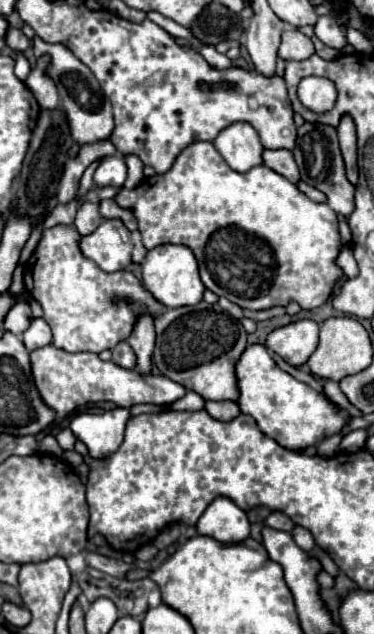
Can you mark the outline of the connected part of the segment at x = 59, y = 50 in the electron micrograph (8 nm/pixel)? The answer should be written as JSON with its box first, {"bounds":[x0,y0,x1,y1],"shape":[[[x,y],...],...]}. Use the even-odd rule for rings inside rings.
{"bounds":[32,36,114,144],"shape":[[[38,36],[32,40],[32,48],[34,48],[34,56],[42,58],[42,56],[50,56],[46,74],[54,80],[56,88],[58,88],[58,96],[60,96],[60,106],[66,114],[68,126],[70,126],[70,134],[78,144],[86,144],[86,142],[94,142],[94,140],[104,140],[110,136],[110,132],[114,130],[114,120],[112,120],[112,106],[110,100],[106,100],[104,92],[100,90],[98,80],[94,78],[94,74],[90,72],[90,68],[86,64],[82,64],[66,46],[62,44],[48,44],[44,40],[40,40]]]}

